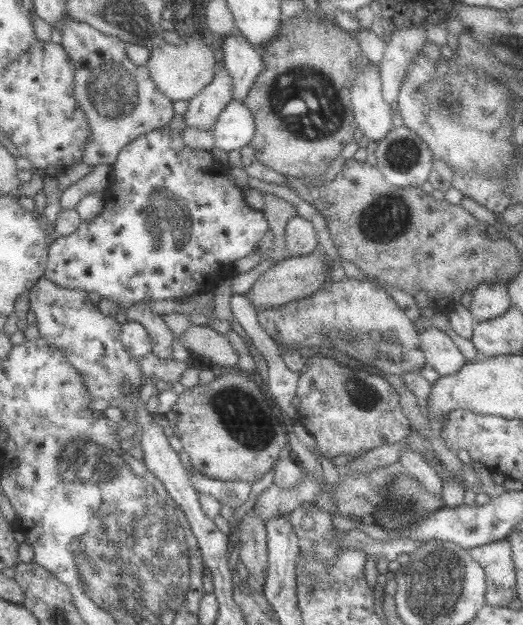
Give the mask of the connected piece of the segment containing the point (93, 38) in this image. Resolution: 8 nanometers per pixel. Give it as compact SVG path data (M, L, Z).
M72 18L64 22L63 30L63 45L74 60L74 67L78 68L78 80L73 89L77 94L78 102L89 115L90 127L93 128L88 148L85 150L85 158L82 161L93 166L114 166L119 161L122 151L132 142L137 141L143 135L167 128L170 122L174 122L177 115L174 110L175 100L158 86L149 66L140 66L130 59L129 44L118 36L109 36L89 23L79 22Z

